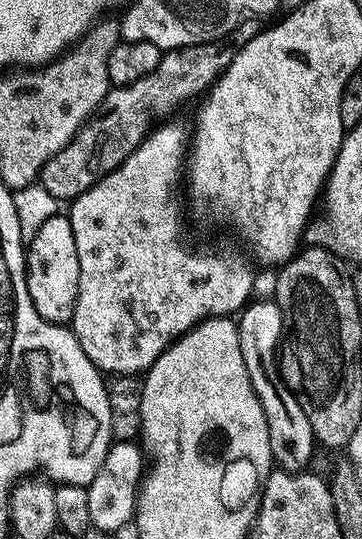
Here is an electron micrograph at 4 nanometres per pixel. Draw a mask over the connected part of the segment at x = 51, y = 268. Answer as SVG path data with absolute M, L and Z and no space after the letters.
M57 215L46 220L38 230L38 235L26 246L24 254L24 274L26 275L26 287L30 291L30 299L34 303L34 311L42 315L55 325L68 325L74 315L76 296L78 295L78 246L74 243L74 231L70 227L70 219L67 215Z

